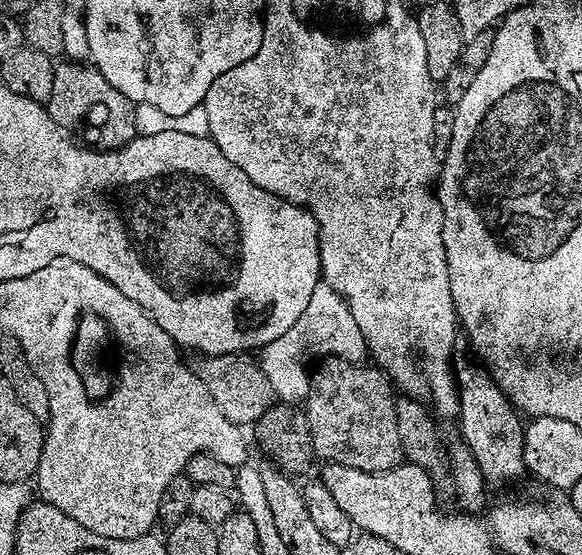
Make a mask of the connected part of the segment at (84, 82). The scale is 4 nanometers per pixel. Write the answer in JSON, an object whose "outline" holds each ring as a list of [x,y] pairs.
{"outline":[[[62,61],[54,67],[51,98],[45,101],[49,116],[62,128],[87,126],[93,130],[102,147],[119,148],[138,135],[135,126],[136,105],[125,94],[111,86],[95,66],[80,61]]]}

